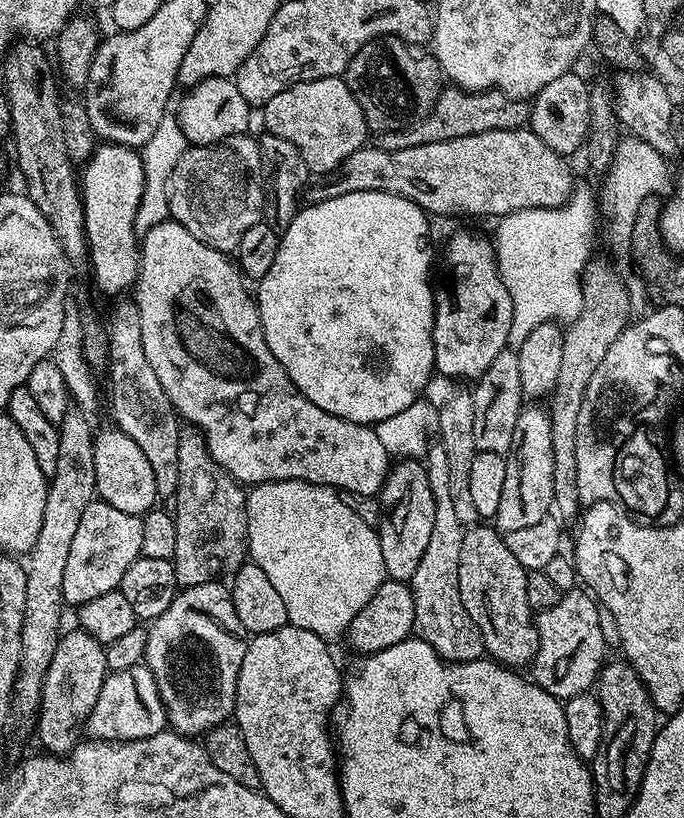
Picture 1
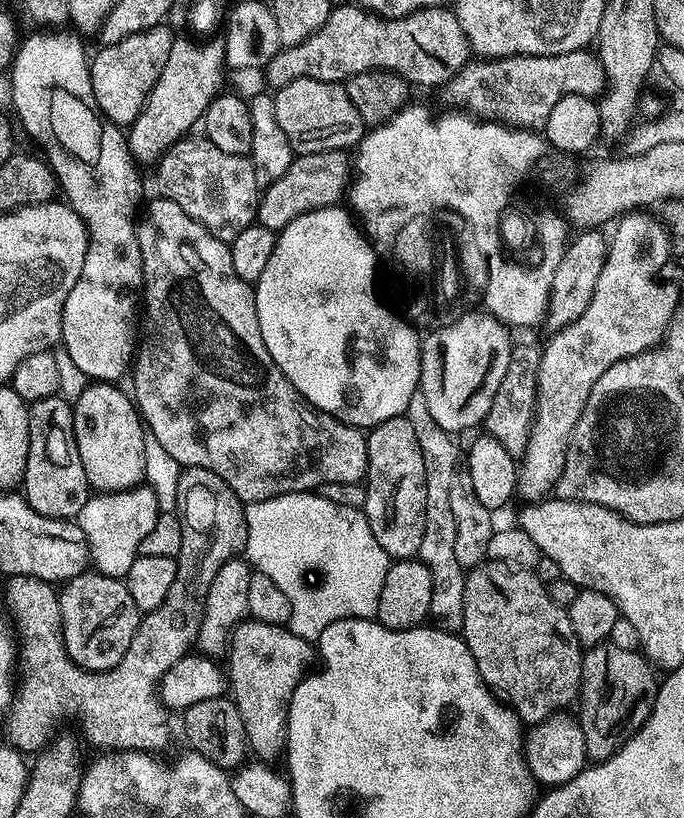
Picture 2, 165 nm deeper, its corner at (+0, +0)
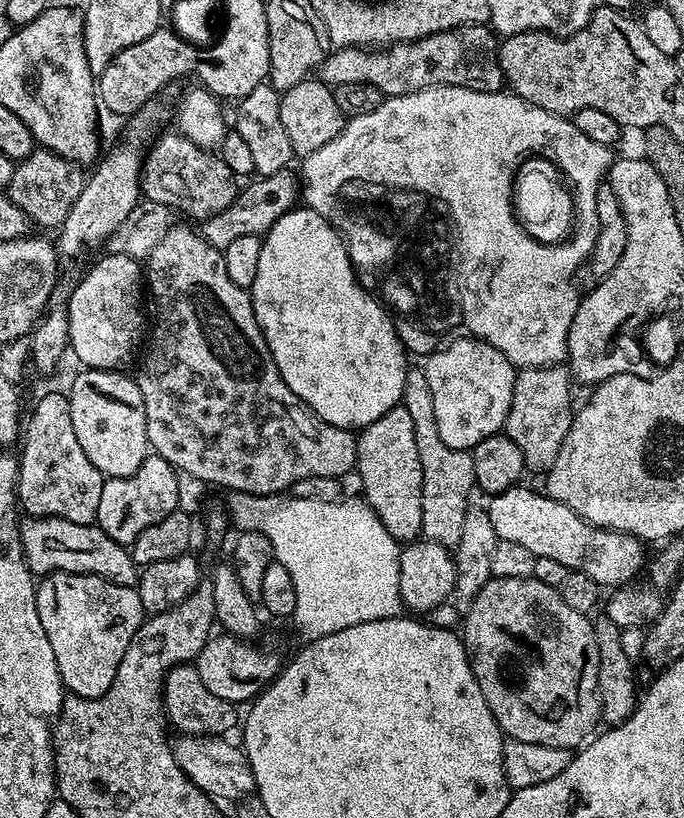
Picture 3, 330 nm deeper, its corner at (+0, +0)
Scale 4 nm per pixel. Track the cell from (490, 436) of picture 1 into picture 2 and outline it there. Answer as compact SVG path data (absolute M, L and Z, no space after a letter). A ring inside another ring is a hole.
M517 343L513 347L510 362L506 366L506 375L503 376L502 383L498 386L498 394L494 394L494 402L490 402L490 414L486 414L482 425L487 435L496 438L511 456L517 458L524 455L529 432L532 429L540 353L541 349L535 348L532 344Z

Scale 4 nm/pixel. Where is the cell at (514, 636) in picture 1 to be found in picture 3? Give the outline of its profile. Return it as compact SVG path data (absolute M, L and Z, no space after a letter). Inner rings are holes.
M493 576L467 605L463 628L464 649L468 651L472 672L507 739L576 750L597 731L596 723L599 725L602 717L596 629L585 613L562 602L557 589L531 578Z

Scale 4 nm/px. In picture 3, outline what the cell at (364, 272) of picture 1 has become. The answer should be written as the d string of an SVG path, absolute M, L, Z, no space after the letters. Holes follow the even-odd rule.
M297 206L291 212L282 214L282 218L278 218L278 222L274 222L274 226L264 233L262 239L264 245L262 254L258 254L258 278L254 278L250 289L252 309L256 315L258 326L266 338L270 354L278 366L280 377L286 382L286 386L290 386L290 390L294 394L298 394L298 398L302 402L306 402L306 406L310 406L310 410L318 413L323 420L349 430L365 428L370 422L382 418L382 414L397 407L404 399L404 383L410 367L410 361L407 360L409 357L406 355L406 349L400 336L396 333L396 325L388 309L375 296L371 296L356 279L356 271L352 269L352 260L348 257L348 248L344 244L344 239L336 231L336 227L326 218L322 218L322 214L303 206Z

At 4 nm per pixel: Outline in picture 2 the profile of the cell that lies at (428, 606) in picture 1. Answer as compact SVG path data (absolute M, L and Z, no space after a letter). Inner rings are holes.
M417 394L410 398L407 413L410 426L414 426L414 435L418 437L418 446L422 450L422 466L426 466L426 526L422 530L422 546L418 558L430 570L432 589L430 590L431 623L444 632L459 633L464 627L464 578L466 569L454 555L454 514L450 510L450 482L454 478L462 452L456 449L453 433L442 430L434 422L426 398Z

